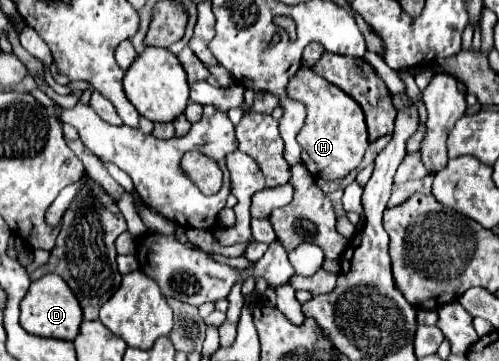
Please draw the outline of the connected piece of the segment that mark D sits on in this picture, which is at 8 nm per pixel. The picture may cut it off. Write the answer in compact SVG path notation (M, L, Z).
M46 274L40 280L30 284L28 294L20 302L20 326L34 336L46 336L46 338L60 338L60 340L74 340L80 332L82 322L82 308L68 288L68 284L54 274Z

